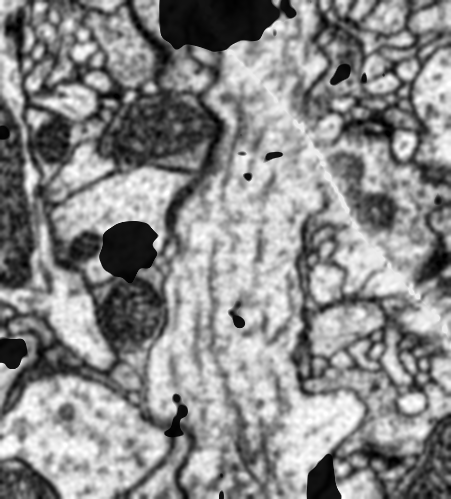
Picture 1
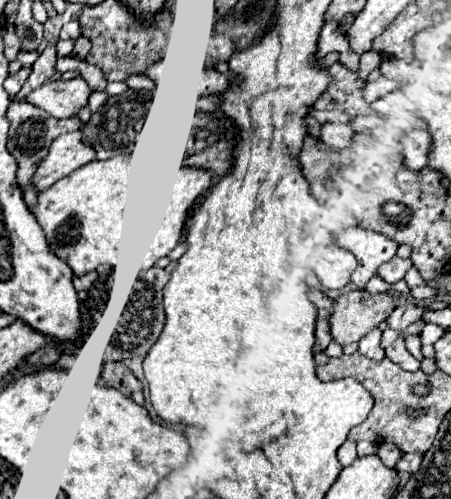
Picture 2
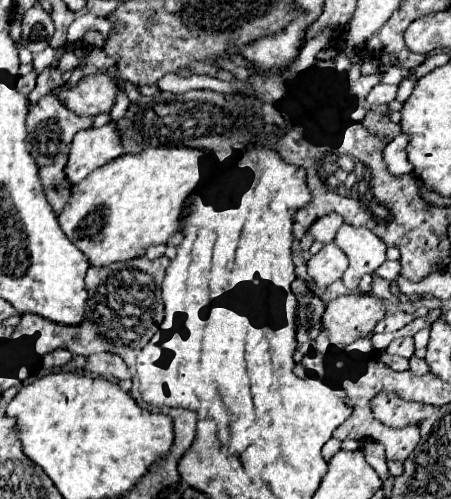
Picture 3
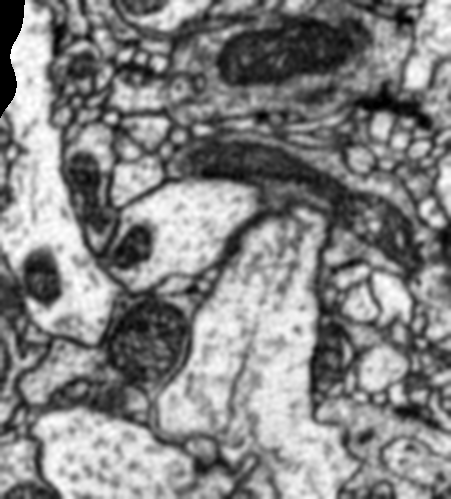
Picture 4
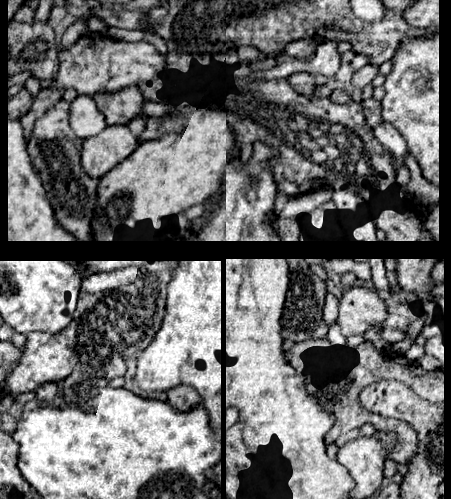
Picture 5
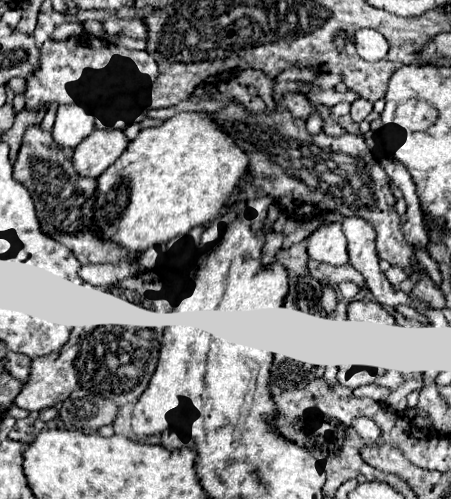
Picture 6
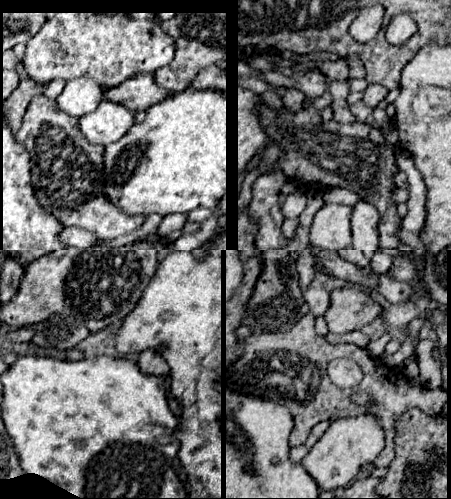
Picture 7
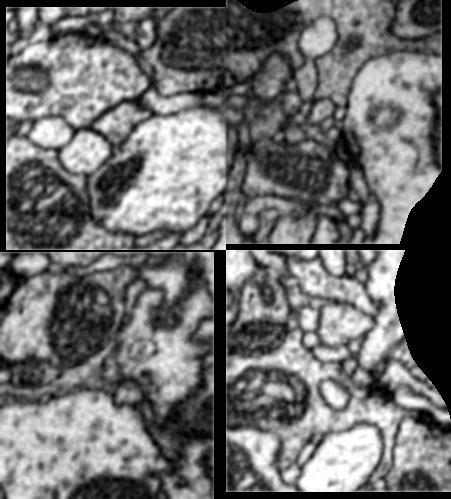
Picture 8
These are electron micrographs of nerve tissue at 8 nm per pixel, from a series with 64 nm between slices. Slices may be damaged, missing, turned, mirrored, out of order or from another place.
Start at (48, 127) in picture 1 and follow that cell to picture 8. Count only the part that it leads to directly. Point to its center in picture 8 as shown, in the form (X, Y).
(47, 208)

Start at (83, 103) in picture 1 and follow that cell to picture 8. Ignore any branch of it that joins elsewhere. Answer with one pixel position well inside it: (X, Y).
(116, 124)

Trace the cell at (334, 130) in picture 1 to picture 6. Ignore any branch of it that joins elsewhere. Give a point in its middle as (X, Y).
(299, 106)

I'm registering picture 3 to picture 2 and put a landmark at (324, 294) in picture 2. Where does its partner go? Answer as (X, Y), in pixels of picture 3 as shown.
(310, 297)

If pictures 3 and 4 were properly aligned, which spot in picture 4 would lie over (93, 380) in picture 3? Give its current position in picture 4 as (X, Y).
(112, 410)

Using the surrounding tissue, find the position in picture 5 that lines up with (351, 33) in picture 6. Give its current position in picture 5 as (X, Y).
(352, 0)

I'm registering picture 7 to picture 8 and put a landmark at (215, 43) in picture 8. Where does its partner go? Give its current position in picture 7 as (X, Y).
(254, 8)

